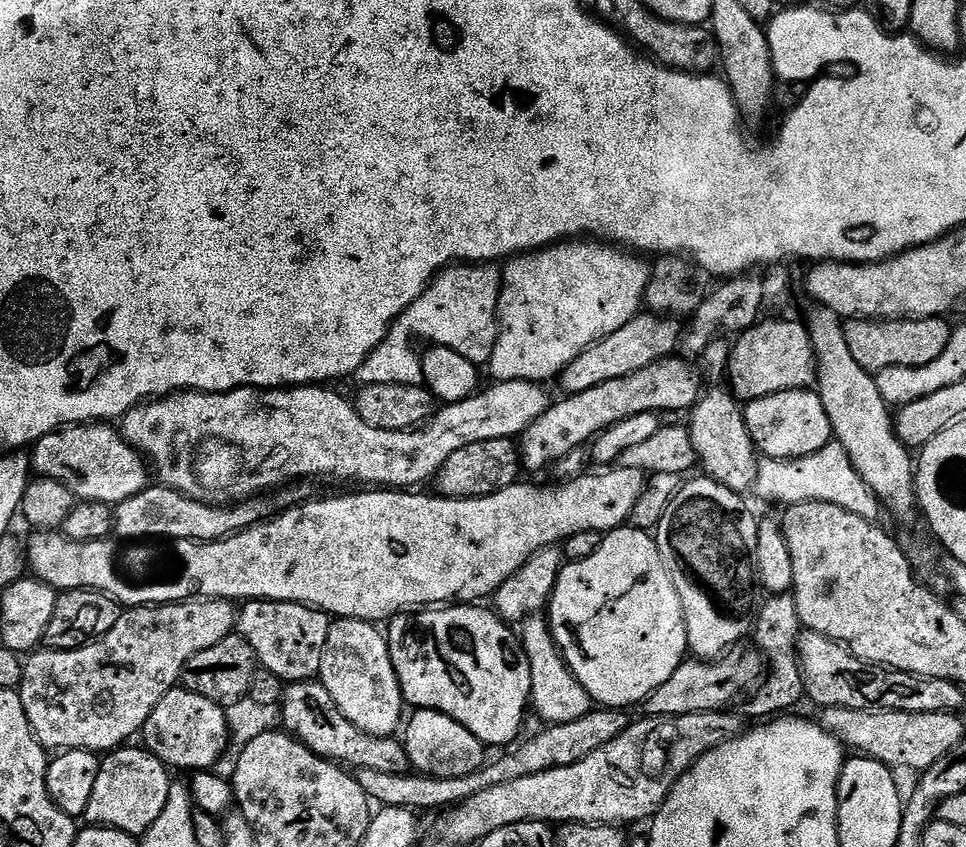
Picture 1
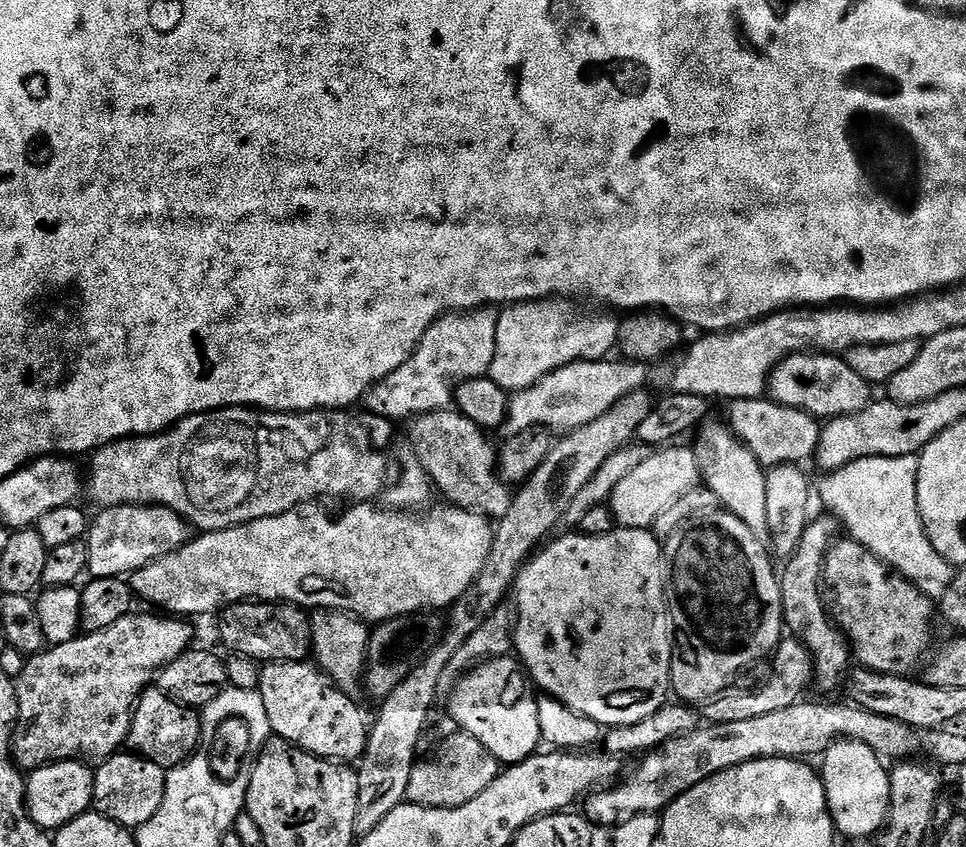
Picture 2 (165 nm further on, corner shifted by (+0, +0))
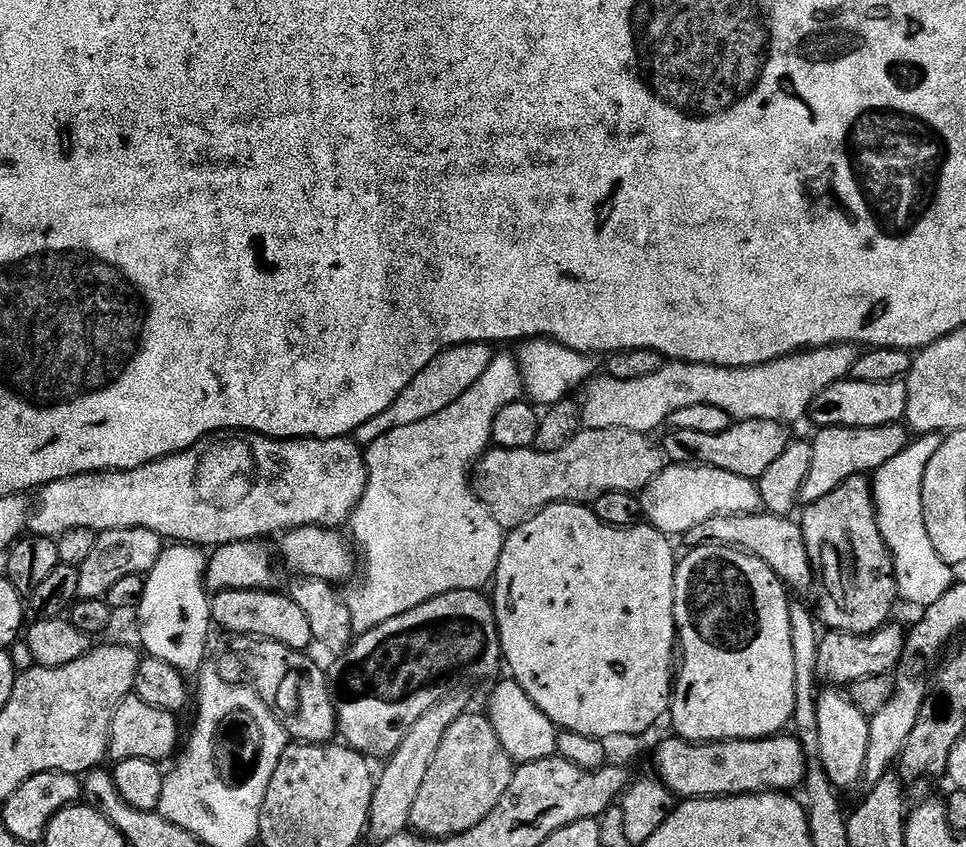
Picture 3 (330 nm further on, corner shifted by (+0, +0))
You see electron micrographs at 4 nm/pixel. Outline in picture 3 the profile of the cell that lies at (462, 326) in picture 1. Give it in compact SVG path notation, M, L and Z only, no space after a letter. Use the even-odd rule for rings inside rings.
M460 344L457 347L446 349L442 354L436 356L417 378L399 395L398 399L378 417L363 423L356 430L352 438L363 448L367 448L378 438L384 437L392 430L399 427L410 426L411 423L422 422L456 402L489 369L492 361L493 349L486 344Z

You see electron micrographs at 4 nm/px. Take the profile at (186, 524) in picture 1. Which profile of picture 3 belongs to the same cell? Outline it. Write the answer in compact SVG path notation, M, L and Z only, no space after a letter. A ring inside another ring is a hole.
M131 528L130 530L106 530L97 535L94 547L86 562L78 565L80 573L78 574L78 597L80 600L102 600L105 599L114 586L114 582L119 582L121 578L130 578L131 576L144 576L158 562L158 558L164 552L166 541L164 537L154 534L154 530L145 528Z

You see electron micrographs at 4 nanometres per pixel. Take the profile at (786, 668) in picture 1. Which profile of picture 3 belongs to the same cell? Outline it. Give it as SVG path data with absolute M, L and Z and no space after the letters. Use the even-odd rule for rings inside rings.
M868 476L846 478L838 490L807 505L798 523L812 567L824 579L818 620L825 629L865 636L883 628L893 619L892 607L898 604L896 571L890 550L878 530L872 481Z

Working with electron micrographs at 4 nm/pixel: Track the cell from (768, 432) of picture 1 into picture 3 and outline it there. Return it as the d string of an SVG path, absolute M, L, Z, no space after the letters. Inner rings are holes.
M737 420L718 434L698 434L695 430L677 428L665 431L664 434L662 452L671 463L701 464L718 470L730 470L730 474L738 474L738 478L757 482L794 438L793 429L789 425L765 420Z

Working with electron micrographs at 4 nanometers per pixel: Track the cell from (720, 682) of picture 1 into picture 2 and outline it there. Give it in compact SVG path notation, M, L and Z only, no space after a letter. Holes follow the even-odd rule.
M784 638L775 650L776 673L761 686L757 692L729 691L705 703L702 716L708 724L725 724L726 722L743 722L758 718L762 714L774 714L774 710L786 710L786 706L801 703L803 694L814 680L812 656L799 638Z

